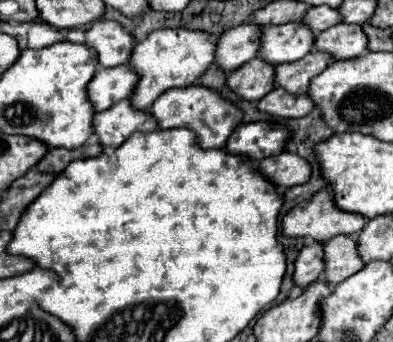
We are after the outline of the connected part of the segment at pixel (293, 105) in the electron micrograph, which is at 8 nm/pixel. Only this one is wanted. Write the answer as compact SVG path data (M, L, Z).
M274 87L266 97L258 101L258 109L270 113L272 117L284 117L284 119L298 119L308 115L314 109L314 101L310 95L290 95L282 91L282 87Z

